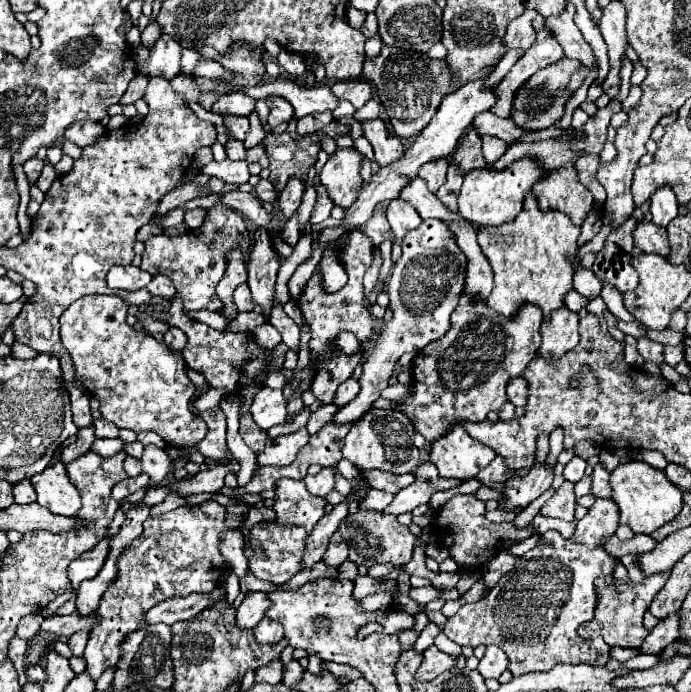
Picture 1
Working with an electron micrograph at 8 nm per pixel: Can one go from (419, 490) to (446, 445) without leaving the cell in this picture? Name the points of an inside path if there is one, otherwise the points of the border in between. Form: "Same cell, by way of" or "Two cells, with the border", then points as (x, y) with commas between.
Two cells, with the border (430, 461), (434, 464), (434, 467), (437, 467), (439, 476), (442, 476), (446, 479), (457, 479), (462, 481)

